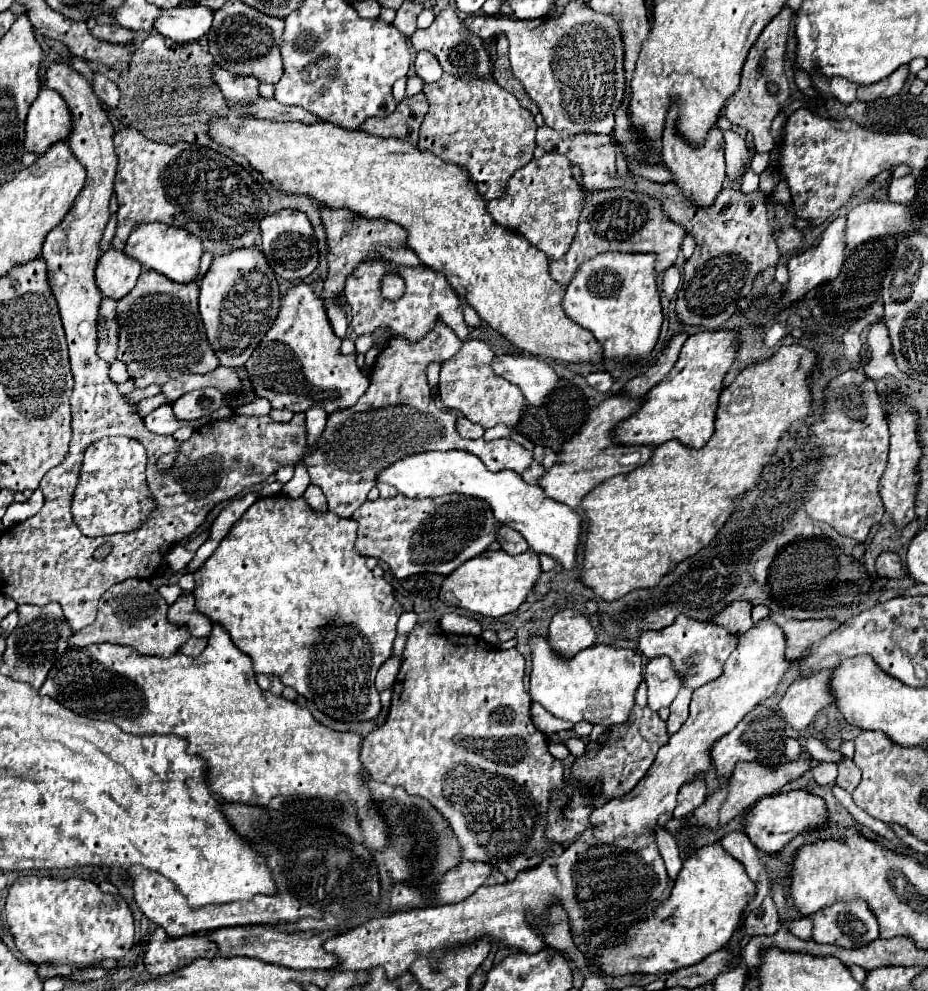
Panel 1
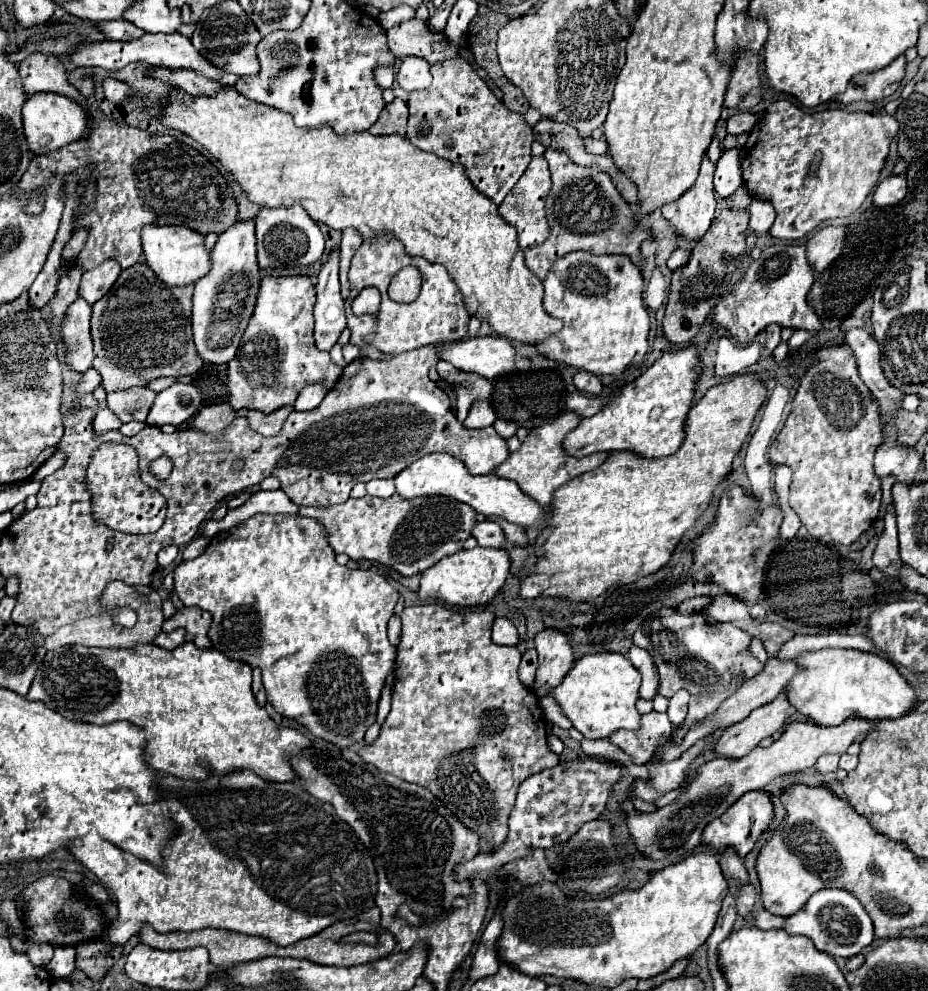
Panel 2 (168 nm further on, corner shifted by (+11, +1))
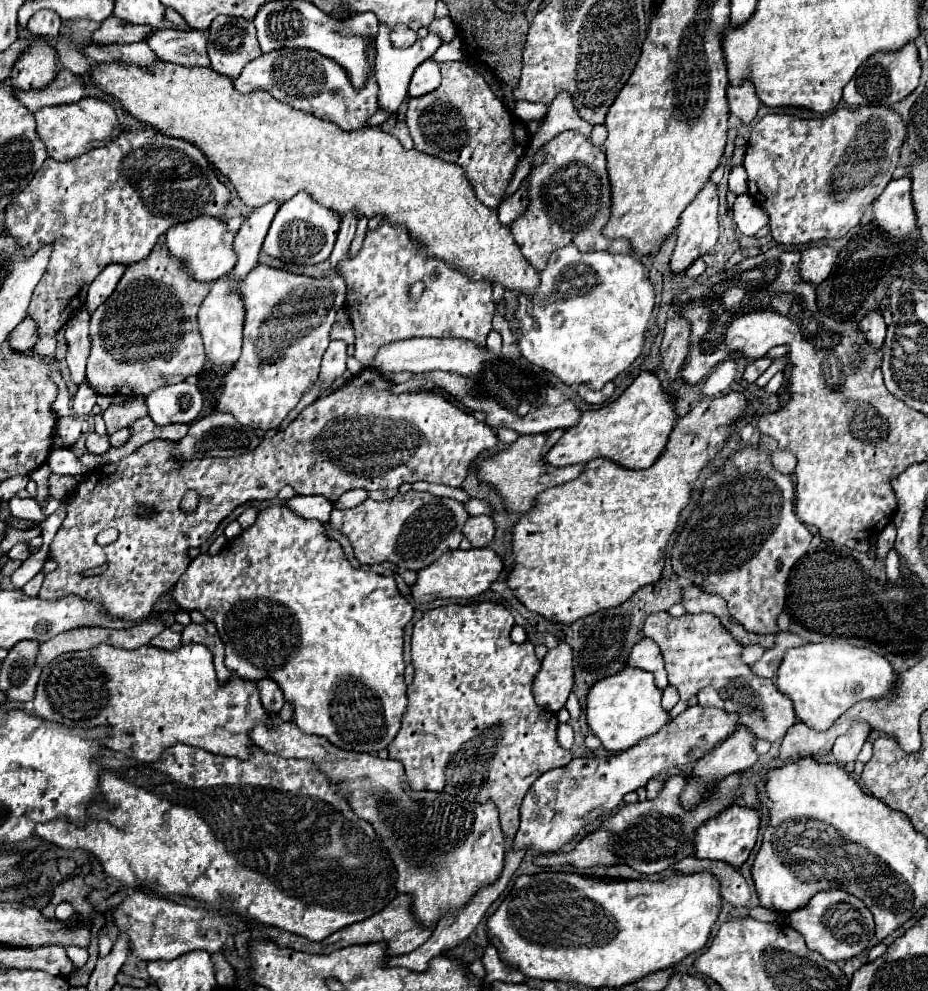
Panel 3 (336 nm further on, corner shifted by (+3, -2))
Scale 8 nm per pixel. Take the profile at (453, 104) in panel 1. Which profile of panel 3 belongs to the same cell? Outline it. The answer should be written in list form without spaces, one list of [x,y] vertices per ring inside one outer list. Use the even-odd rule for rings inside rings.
[[[450,61],[442,63],[440,69],[440,87],[422,97],[412,97],[408,103],[406,125],[414,147],[422,153],[462,165],[478,199],[498,209],[530,145],[528,127],[500,103],[484,77],[468,63]]]

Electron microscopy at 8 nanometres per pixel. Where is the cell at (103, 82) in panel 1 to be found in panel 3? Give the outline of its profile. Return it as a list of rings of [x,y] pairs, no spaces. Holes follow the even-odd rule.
[[[62,69],[56,77],[56,81],[52,85],[48,85],[46,89],[38,89],[38,91],[18,91],[16,95],[30,113],[36,113],[42,107],[52,107],[52,105],[62,105],[62,103],[74,103],[78,99],[84,97],[84,81]]]

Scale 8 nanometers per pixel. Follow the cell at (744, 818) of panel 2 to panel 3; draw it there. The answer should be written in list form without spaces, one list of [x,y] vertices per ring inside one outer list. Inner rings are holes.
[[[732,805],[730,809],[726,809],[724,813],[710,819],[706,825],[702,825],[698,829],[698,837],[694,841],[696,857],[728,861],[732,867],[740,867],[756,845],[758,829],[760,829],[760,811],[758,809],[744,807],[744,805]]]

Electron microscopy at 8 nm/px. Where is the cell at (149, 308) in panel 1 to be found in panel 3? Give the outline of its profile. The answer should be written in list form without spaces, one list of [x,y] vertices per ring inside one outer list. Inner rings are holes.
[[[156,245],[150,257],[126,267],[116,291],[92,313],[90,337],[92,351],[88,357],[86,379],[100,395],[146,395],[154,389],[174,385],[190,375],[198,375],[206,363],[202,339],[198,335],[196,313],[202,299],[208,295],[210,285],[192,281],[178,261],[172,261],[164,245]]]

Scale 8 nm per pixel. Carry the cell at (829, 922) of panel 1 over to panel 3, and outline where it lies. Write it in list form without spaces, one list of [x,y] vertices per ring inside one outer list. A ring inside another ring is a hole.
[[[828,889],[828,891],[816,893],[806,907],[788,915],[788,925],[794,927],[806,939],[808,949],[818,951],[822,957],[836,963],[850,961],[862,955],[862,951],[874,939],[872,913],[866,909],[866,905],[858,897],[842,889]]]

